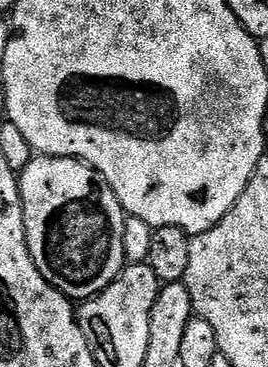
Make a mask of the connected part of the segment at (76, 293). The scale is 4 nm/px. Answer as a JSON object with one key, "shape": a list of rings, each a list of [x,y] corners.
{"shape":[[[50,156],[32,157],[31,163],[21,171],[18,179],[19,195],[23,201],[23,219],[25,220],[27,247],[33,256],[33,260],[37,264],[37,268],[41,272],[41,276],[45,276],[45,280],[49,280],[49,284],[53,284],[53,288],[57,288],[66,298],[72,300],[95,298],[105,288],[109,288],[109,284],[113,284],[113,280],[123,271],[125,265],[125,259],[123,257],[123,224],[125,221],[125,211],[121,203],[117,200],[117,196],[113,192],[110,184],[108,184],[94,168],[88,166],[86,162],[81,162],[77,158],[52,158]]]}

